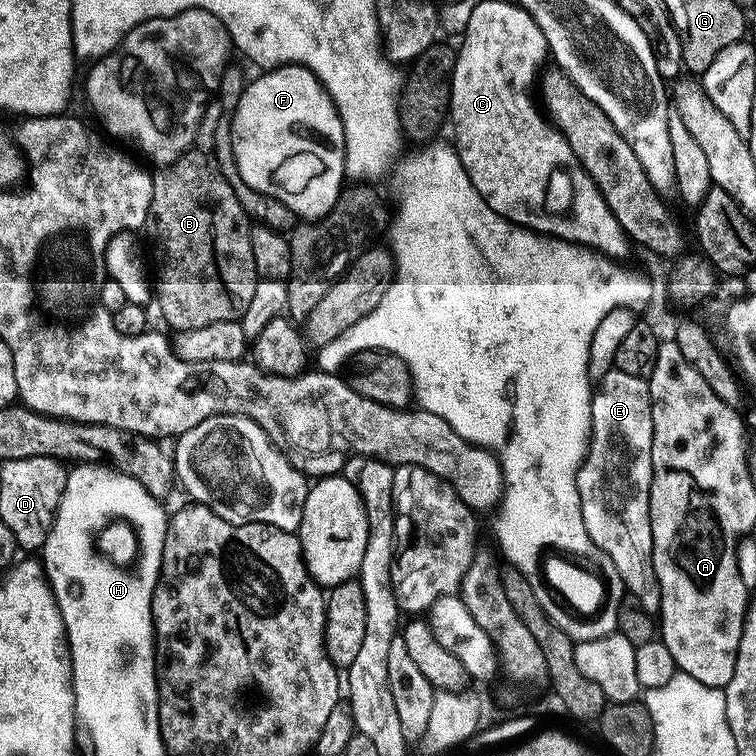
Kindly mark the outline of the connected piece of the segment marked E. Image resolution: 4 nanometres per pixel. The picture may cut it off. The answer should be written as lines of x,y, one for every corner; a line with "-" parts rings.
613,367
595,385
592,394
592,435
590,445
576,475
582,518
595,544
608,555
620,575
627,595
638,598
646,611
660,611
660,587
652,561
652,531
650,530
650,486
652,485
652,399
645,378
622,374

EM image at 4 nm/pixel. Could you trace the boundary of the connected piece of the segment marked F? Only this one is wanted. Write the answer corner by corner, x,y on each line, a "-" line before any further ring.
282,64
265,71
263,74
265,76
260,76
257,80
249,79
245,83
242,98
238,102
236,111
232,113
232,149
238,166
238,174
242,178
242,182
246,182
254,190
258,190
270,198
278,198
278,202
290,206
292,213
301,221
323,221
335,209
336,202
342,194
340,187
343,186
344,180
346,181
344,170
344,127
342,126
342,118
336,109
336,103
332,101
330,94
324,89
320,79
309,68
304,68
301,64

